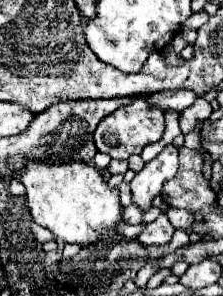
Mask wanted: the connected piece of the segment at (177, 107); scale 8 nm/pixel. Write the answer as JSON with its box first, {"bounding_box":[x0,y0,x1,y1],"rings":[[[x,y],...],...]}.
{"bounding_box":[146,89,196,113],"rings":[[[172,89],[172,91],[158,91],[146,97],[150,107],[158,107],[162,111],[176,111],[182,113],[196,101],[196,93],[186,93],[186,89]]]}

